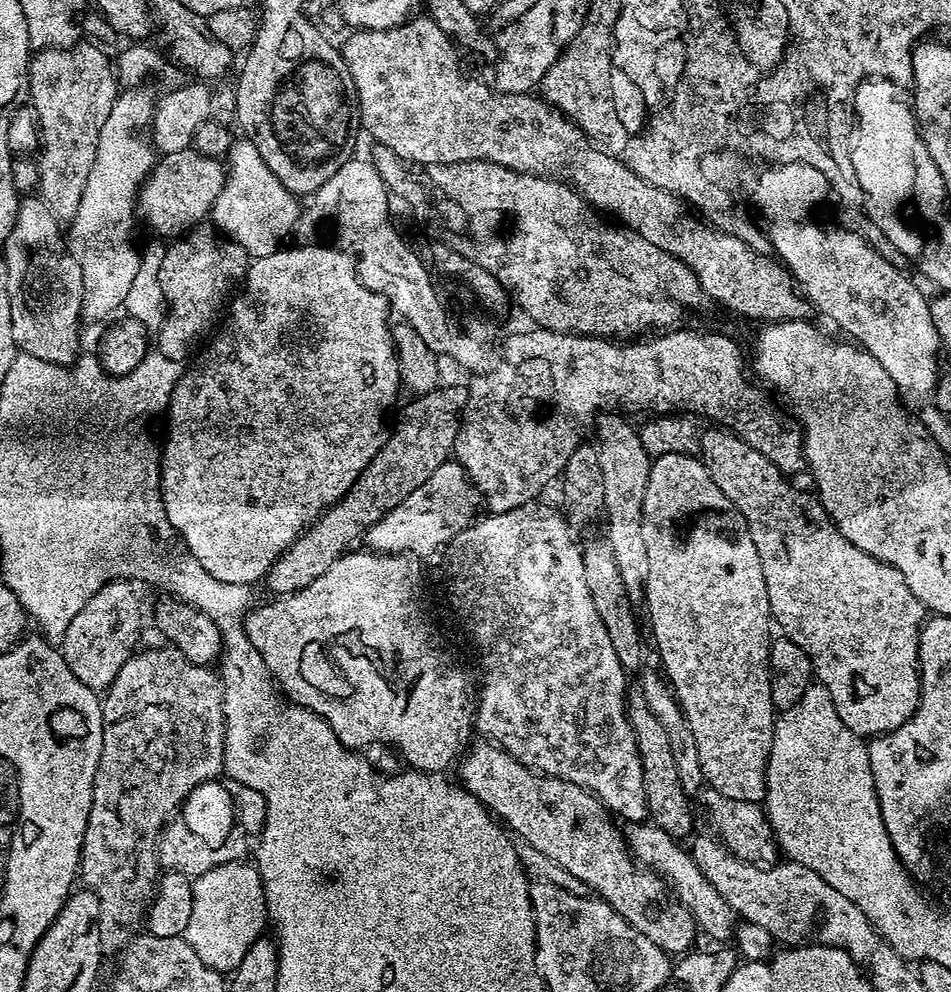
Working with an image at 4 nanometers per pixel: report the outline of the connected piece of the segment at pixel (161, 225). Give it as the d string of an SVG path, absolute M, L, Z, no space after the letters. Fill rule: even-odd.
M193 150L161 155L140 186L135 205L139 219L144 219L160 236L183 235L211 213L224 184L225 171L225 165L217 157L204 156Z

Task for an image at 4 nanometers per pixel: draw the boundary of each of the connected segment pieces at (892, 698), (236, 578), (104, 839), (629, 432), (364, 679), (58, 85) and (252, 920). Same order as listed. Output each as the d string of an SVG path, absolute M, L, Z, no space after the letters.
M708 426L699 433L698 448L702 453L704 465L708 467L710 478L718 482L718 490L726 494L726 498L731 502L738 513L739 519L744 519L743 527L746 529L752 545L758 550L758 558L762 562L762 578L766 578L766 594L770 598L770 610L773 621L778 625L779 630L785 637L791 639L798 646L804 648L810 658L812 668L815 672L815 679L830 694L834 702L834 710L838 710L838 718L850 726L850 730L861 738L871 738L881 736L883 732L894 730L902 726L914 714L914 710L920 701L920 659L918 658L918 646L920 645L920 630L924 627L926 619L926 609L924 603L906 586L906 578L894 566L858 550L854 542L842 538L842 534L836 529L836 523L826 514L826 510L820 505L819 499L811 491L803 492L800 488L788 484L789 477L781 472L770 458L766 458L754 446L750 446L746 441L741 440L735 432L724 426Z
M308 242L304 248L288 248L289 246L281 247L274 254L266 254L265 256L257 256L248 265L248 270L245 272L242 279L242 287L236 293L236 301L232 304L232 309L228 312L228 317L224 320L224 325L215 329L214 335L207 341L208 349L197 358L196 364L192 364L183 369L180 374L180 380L174 386L171 396L168 398L168 407L166 409L166 417L168 416L168 433L164 436L164 448L160 452L160 492L164 509L166 510L166 518L168 525L172 527L173 533L177 537L184 539L184 544L188 547L187 555L191 559L196 560L202 566L202 570L206 570L206 574L210 574L214 578L218 578L218 582L230 582L231 584L246 584L256 586L256 583L263 581L273 562L281 556L289 546L300 536L300 533L314 523L319 518L320 513L325 508L329 508L332 504L337 504L338 501L350 490L350 486L354 486L354 482L360 474L366 470L366 466L378 454L378 450L384 444L386 439L386 431L384 432L384 411L391 406L396 400L396 395L402 392L402 385L399 376L399 358L396 356L395 343L392 341L392 334L389 328L390 307L388 299L382 293L371 292L363 285L356 272L356 261L347 251L341 251L336 246L331 248L323 248L323 243Z
M176 647L148 648L137 650L129 656L128 661L118 670L118 674L102 696L100 709L102 710L102 754L98 758L98 770L94 774L92 783L92 801L90 802L90 818L86 822L84 845L80 851L79 879L84 880L83 887L93 892L98 898L98 918L96 928L100 933L100 947L105 953L115 953L123 949L130 937L141 927L145 919L148 906L156 891L158 877L162 869L160 859L156 856L156 838L160 835L174 813L183 805L185 798L200 783L215 781L224 770L224 689L220 683L219 675L209 665L196 665L188 661Z
M604 412L597 417L598 454L604 476L603 513L606 516L606 541L617 563L618 573L625 583L625 592L633 606L644 603L646 586L646 544L642 502L645 501L646 483L649 482L651 455L641 442L640 433L618 412Z
M349 550L322 574L322 578L314 578L310 586L306 586L297 592L291 592L289 596L272 598L269 604L261 608L253 607L243 617L242 627L246 637L253 643L258 654L268 667L268 675L276 681L282 689L283 695L293 704L300 704L312 712L318 713L338 734L340 741L350 749L364 750L367 744L393 744L400 751L400 756L405 760L409 769L417 772L443 773L459 761L462 753L469 747L474 736L474 700L468 697L468 676L455 664L457 662L450 653L442 653L434 637L429 635L429 626L424 624L424 616L419 615L419 605L416 603L416 593L419 587L419 573L417 567L419 562L412 554L402 552L374 552L361 550L355 552Z
M77 42L66 48L42 48L29 59L28 75L26 77L26 96L30 99L30 106L40 120L40 146L38 149L38 163L40 168L40 182L38 195L44 205L56 215L61 222L70 222L78 210L78 202L82 190L86 186L87 174L93 163L94 150L98 143L98 134L105 125L118 95L116 88L117 73L114 71L113 61L100 48L91 48L85 42Z
M243 859L231 860L225 864L214 866L206 870L206 874L195 877L191 881L192 886L192 909L190 910L190 922L186 922L184 941L214 970L221 974L235 972L238 962L246 958L246 950L250 950L252 943L261 939L263 928L266 928L266 905L264 902L264 887L260 872L256 869L255 863L244 864Z

